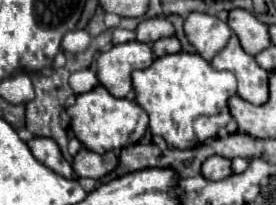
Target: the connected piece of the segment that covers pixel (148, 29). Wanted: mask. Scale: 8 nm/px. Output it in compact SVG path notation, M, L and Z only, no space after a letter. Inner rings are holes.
M160 16L160 18L148 18L144 22L138 24L136 28L136 34L138 34L138 40L144 42L144 44L154 44L156 40L160 38L166 38L166 36L172 36L174 34L174 26L168 18Z

